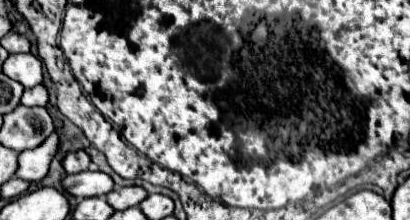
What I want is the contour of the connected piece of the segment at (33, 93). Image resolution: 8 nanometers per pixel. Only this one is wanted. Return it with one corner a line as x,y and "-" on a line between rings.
43,84
27,88
21,98
21,104
25,106
47,106
47,102
49,102
49,92

